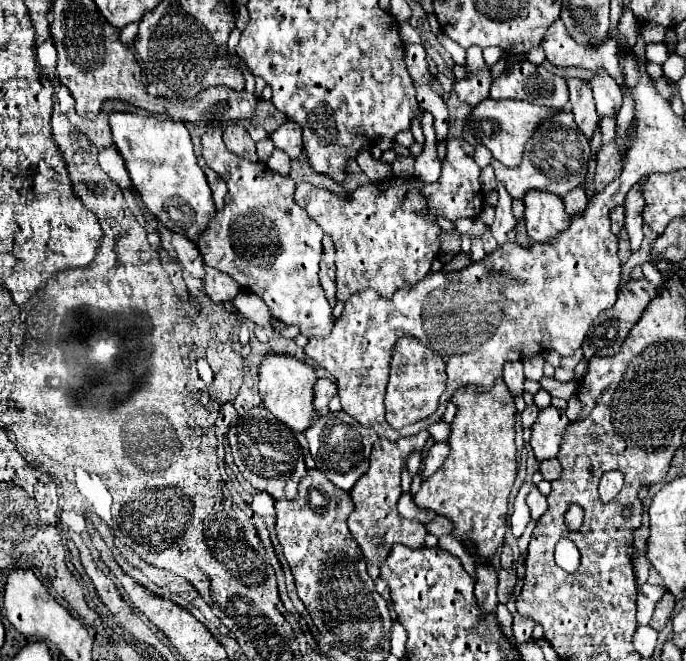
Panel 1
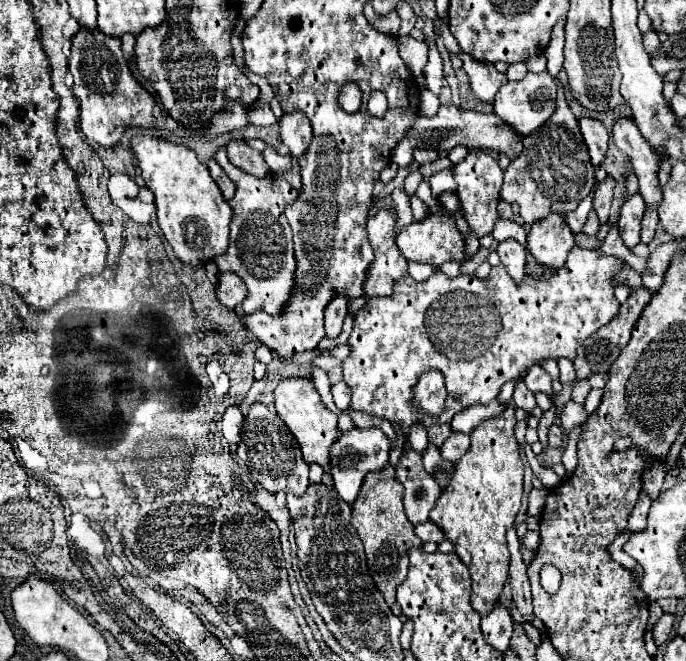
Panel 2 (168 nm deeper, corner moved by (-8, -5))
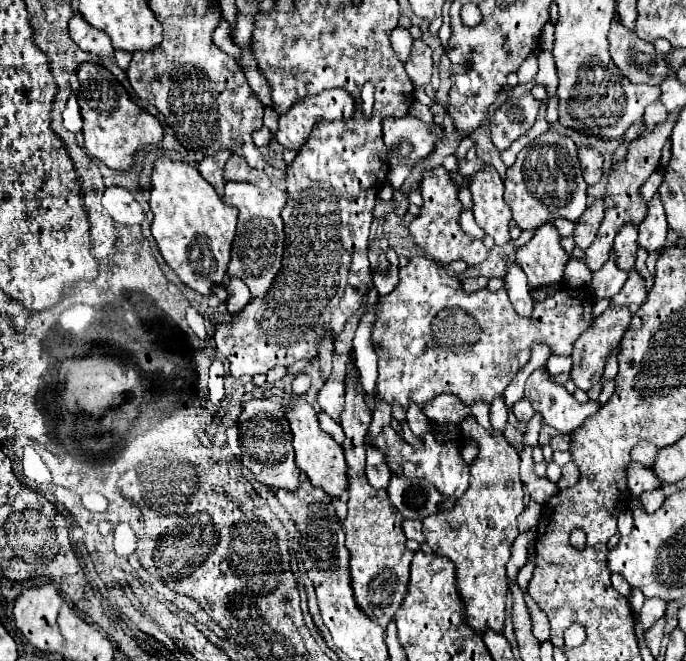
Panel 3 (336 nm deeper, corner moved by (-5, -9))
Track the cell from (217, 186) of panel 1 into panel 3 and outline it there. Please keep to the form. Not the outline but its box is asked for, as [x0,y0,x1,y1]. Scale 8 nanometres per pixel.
[197,153,231,195]

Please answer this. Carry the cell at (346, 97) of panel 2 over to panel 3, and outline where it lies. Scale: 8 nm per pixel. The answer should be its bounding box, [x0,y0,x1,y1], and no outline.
[275,89,353,149]

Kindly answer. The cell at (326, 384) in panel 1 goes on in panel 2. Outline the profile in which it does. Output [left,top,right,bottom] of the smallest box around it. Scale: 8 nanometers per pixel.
[332,381,350,409]

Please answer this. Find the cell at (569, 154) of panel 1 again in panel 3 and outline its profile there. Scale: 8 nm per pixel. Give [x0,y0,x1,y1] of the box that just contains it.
[505,129,587,231]

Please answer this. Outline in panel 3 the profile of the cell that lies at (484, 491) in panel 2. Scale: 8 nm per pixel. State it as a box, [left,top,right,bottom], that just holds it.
[423,417,523,635]

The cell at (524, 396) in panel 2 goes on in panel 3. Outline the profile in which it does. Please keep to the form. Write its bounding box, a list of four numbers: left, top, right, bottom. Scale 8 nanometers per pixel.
[513,399,533,425]

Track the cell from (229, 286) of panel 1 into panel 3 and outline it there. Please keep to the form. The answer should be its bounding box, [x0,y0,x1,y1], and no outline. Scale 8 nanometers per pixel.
[227,277,251,315]

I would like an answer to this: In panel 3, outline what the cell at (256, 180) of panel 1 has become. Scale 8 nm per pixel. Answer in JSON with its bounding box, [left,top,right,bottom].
[223,183,287,297]

